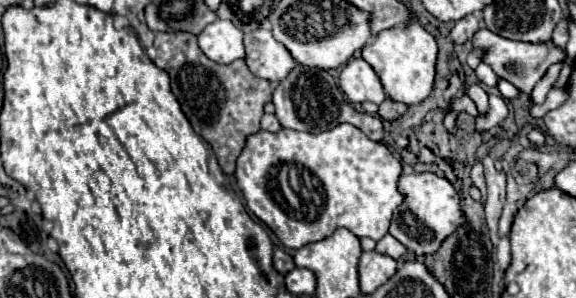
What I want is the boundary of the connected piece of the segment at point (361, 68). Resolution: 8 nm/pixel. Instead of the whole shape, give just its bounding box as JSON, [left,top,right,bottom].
[340,57,386,105]

